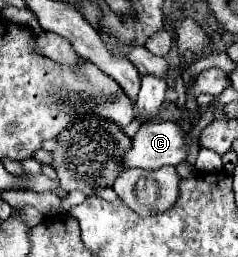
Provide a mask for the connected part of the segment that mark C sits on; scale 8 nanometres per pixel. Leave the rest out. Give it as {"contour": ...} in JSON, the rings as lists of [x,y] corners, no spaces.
{"contour":[[[174,121],[162,123],[146,123],[138,129],[136,137],[132,139],[132,149],[124,155],[124,169],[140,167],[140,169],[160,169],[164,165],[180,165],[186,161],[188,155],[188,133],[182,131],[180,125]]]}

